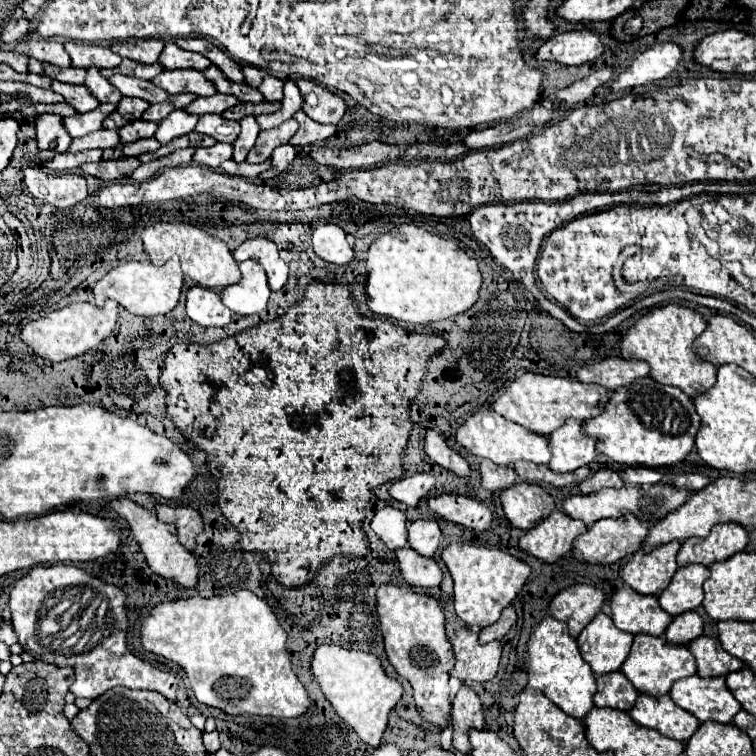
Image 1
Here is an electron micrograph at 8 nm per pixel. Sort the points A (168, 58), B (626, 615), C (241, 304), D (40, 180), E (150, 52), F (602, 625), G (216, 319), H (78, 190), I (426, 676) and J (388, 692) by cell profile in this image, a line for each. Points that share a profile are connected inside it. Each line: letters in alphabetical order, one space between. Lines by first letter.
A
B
C
D H
E
F
G
I
J

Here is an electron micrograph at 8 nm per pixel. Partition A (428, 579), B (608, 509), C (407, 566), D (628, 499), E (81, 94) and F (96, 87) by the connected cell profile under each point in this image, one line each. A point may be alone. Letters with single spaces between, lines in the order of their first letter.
A C
B D
E
F

